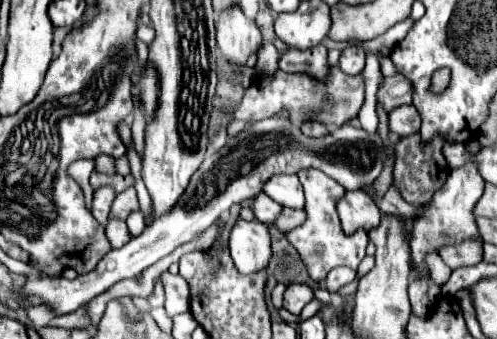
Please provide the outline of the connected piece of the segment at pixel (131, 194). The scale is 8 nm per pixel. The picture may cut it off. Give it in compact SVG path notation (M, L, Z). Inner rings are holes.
M127 188L125 192L121 192L117 198L115 198L115 204L113 204L113 216L117 218L127 218L129 212L137 210L139 208L139 202L137 202L137 194L135 194L135 188Z

